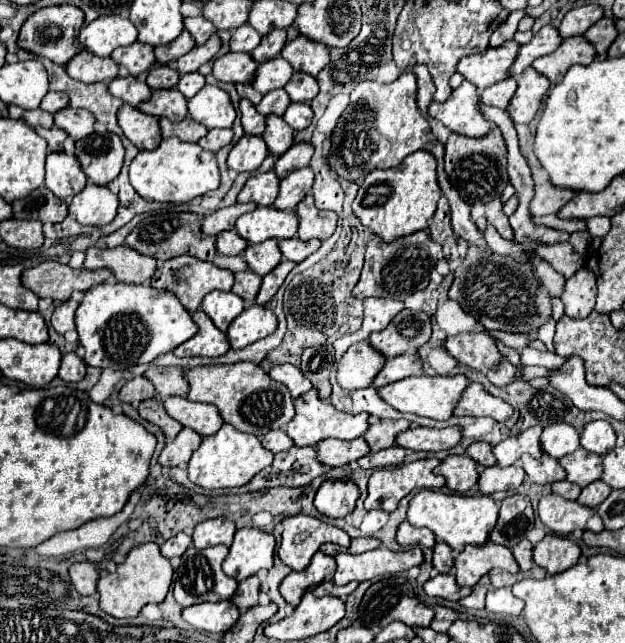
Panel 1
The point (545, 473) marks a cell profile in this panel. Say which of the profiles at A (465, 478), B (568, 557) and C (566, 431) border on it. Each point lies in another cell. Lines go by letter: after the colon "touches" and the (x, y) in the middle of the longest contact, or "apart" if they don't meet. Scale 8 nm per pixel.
A: apart
B: apart
C: touches (551, 456)

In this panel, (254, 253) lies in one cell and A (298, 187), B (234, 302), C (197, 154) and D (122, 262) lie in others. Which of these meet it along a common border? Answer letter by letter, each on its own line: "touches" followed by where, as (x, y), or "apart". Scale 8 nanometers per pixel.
A: apart
B: apart
C: apart
D: apart

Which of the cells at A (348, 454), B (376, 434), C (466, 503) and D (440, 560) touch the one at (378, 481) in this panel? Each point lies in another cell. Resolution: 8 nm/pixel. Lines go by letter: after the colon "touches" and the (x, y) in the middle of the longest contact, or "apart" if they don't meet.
A: apart
B: apart
C: touches (431, 488)
D: apart

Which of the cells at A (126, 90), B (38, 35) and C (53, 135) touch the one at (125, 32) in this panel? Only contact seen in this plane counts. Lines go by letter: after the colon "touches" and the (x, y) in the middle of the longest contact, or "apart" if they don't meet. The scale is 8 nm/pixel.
A: apart
B: touches (78, 37)
C: apart

